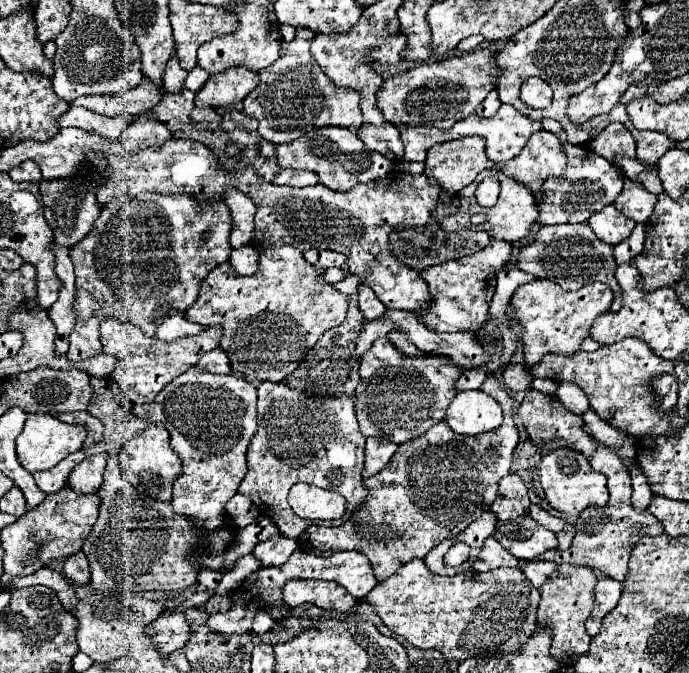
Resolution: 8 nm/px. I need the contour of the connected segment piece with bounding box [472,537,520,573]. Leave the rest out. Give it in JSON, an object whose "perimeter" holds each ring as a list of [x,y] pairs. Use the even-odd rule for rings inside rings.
{"perimeter":[[[488,537],[472,569],[478,573],[484,573],[484,571],[492,571],[498,567],[518,567],[518,563],[520,561],[514,555],[510,555],[494,537]]]}

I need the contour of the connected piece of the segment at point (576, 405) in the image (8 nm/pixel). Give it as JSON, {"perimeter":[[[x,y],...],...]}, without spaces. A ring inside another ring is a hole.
{"perimeter":[[[566,381],[560,383],[560,385],[558,385],[558,391],[556,391],[556,397],[562,401],[562,405],[564,405],[566,409],[570,409],[570,411],[574,411],[574,413],[578,413],[578,415],[582,415],[584,411],[590,409],[586,395],[584,395],[582,389],[578,389],[578,385],[574,385],[574,383],[566,383]]]}

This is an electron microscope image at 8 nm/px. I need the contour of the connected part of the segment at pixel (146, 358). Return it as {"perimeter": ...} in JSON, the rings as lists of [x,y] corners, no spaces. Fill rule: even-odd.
{"perimeter":[[[106,319],[100,325],[100,341],[104,347],[106,355],[114,355],[118,359],[118,367],[112,373],[112,379],[120,385],[122,393],[132,401],[132,403],[150,403],[154,397],[178,375],[188,371],[192,365],[198,363],[198,359],[212,351],[214,347],[220,345],[222,339],[222,329],[218,327],[206,327],[202,335],[198,337],[184,337],[172,343],[160,341],[160,339],[150,339],[142,335],[138,327],[132,325],[122,325],[120,321]]]}

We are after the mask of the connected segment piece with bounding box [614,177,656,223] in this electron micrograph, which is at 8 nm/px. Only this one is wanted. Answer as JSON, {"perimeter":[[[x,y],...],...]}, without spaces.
{"perimeter":[[[624,177],[624,189],[614,205],[620,213],[634,219],[636,223],[646,223],[656,205],[656,195],[646,193],[642,185],[634,185],[634,181],[628,181],[628,177]]]}

